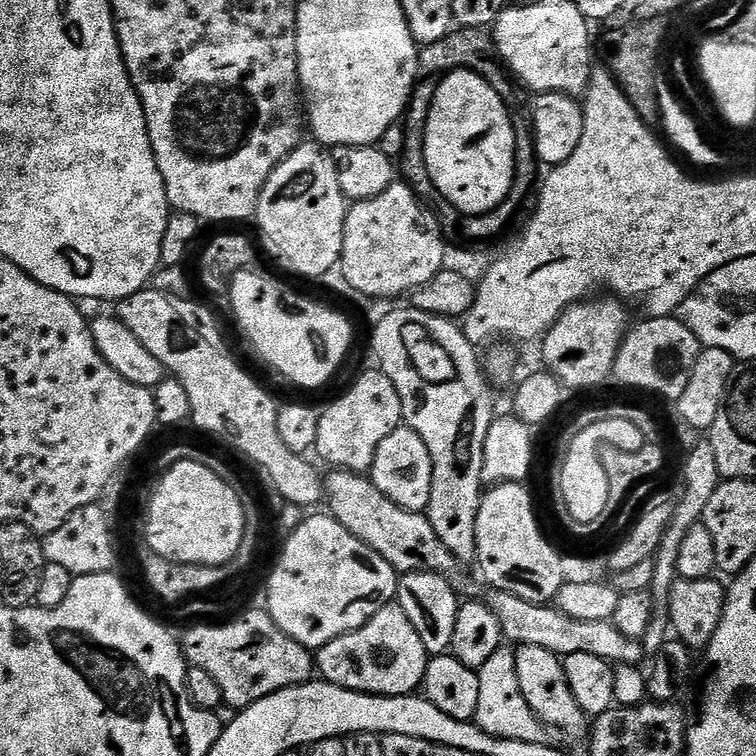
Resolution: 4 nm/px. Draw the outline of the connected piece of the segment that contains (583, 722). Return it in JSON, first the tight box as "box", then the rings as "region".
{"box":[515,644,590,741],"region":[[[522,644],[515,649],[515,653],[518,686],[530,710],[534,710],[541,724],[549,729],[557,728],[562,735],[573,736],[574,739],[583,741],[590,732],[590,718],[582,710],[582,706],[574,702],[574,694],[570,694],[570,686],[564,677],[563,659],[542,646]]]}

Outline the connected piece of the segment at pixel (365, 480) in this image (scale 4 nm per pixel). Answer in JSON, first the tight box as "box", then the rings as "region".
{"box":[326,470,458,574],"region":[[[332,470],[329,473],[328,480],[326,476],[326,500],[332,503],[331,511],[336,521],[382,558],[386,558],[386,562],[390,562],[397,573],[452,574],[458,567],[456,556],[442,546],[442,538],[434,534],[434,526],[430,526],[424,512],[408,512],[390,502],[390,498],[386,498],[386,494],[382,494],[382,490],[378,490],[378,486],[374,486],[367,475],[347,470]]]}

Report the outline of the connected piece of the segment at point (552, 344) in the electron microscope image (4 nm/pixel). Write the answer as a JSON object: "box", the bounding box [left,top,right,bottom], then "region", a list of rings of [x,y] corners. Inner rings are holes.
{"box":[543,298,629,389],"region":[[[592,298],[571,304],[544,333],[543,367],[559,380],[565,389],[596,388],[613,375],[620,345],[629,331],[625,305],[616,298]],[[608,299],[608,300],[604,300]]]}

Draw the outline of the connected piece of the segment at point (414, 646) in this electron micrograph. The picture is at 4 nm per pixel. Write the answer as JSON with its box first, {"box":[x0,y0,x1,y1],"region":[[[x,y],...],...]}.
{"box":[314,602,430,696],"region":[[[393,602],[378,610],[378,614],[358,630],[342,634],[315,649],[314,668],[319,679],[351,692],[366,692],[370,696],[410,696],[423,685],[429,659],[430,654],[426,646],[422,646],[422,638],[418,638],[418,630],[414,630],[414,626],[410,626],[410,618],[406,618],[406,610],[402,610],[399,602]]]}

